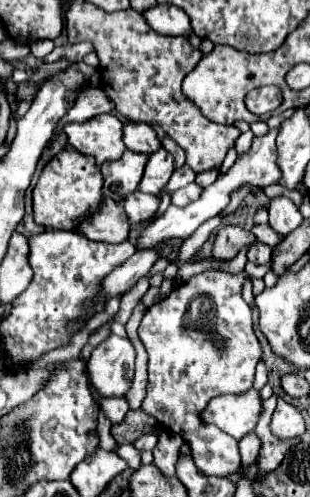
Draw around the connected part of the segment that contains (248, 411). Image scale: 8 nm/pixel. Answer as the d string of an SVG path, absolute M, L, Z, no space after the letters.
M250 389L242 395L214 397L204 409L202 421L220 427L234 439L242 439L256 427L260 411L262 411L260 395L256 389Z

